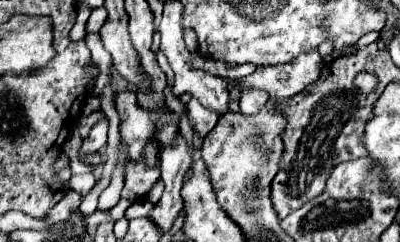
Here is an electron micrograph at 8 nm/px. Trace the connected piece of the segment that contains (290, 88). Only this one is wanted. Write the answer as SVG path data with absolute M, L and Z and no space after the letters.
M317 51L299 55L291 63L285 65L273 65L273 67L257 67L255 73L251 73L239 81L240 92L245 89L262 89L269 93L271 101L281 101L287 97L293 97L301 93L309 83L317 81L317 75L321 71L321 57L317 67Z

